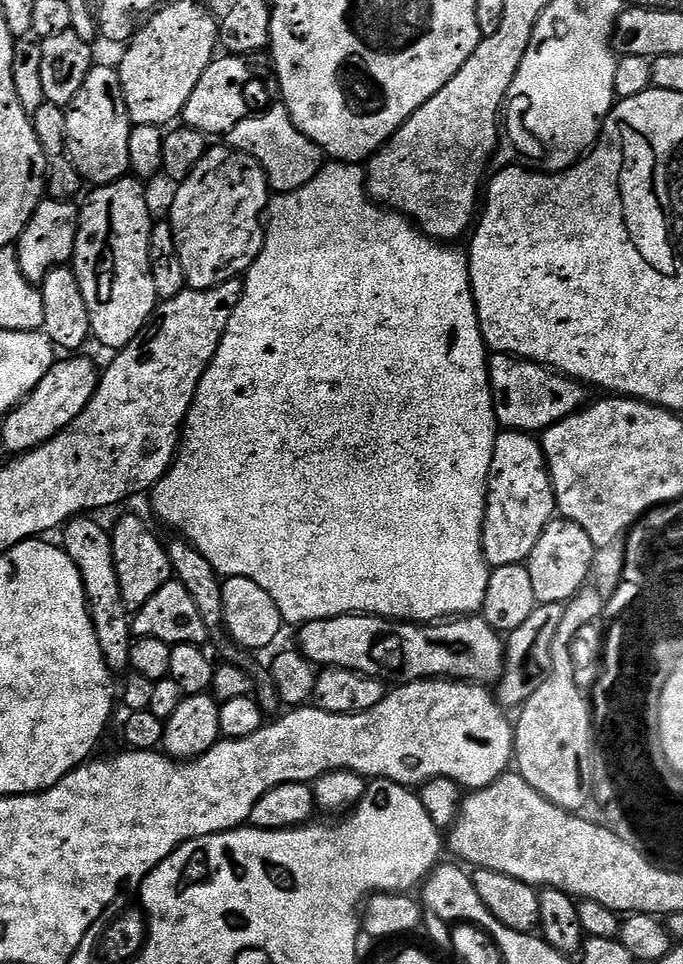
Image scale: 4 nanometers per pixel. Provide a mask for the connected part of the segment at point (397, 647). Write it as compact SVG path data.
M353 614L302 624L298 632L299 651L312 664L361 672L389 686L441 678L492 686L504 675L505 641L501 633L476 614L431 624Z

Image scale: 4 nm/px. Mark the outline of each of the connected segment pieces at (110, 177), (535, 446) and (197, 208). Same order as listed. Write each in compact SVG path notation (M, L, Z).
M100 62L93 63L90 74L86 74L86 82L82 82L82 90L78 90L78 94L66 106L66 146L68 147L68 156L72 160L73 166L78 170L81 181L92 183L92 186L99 186L101 184L109 184L115 180L125 179L130 172L130 134L132 133L134 125L130 114L126 110L126 98L122 94L122 78L119 71L115 67L112 68L108 64L100 64Z
M497 431L488 475L488 501L484 511L484 533L482 534L484 557L489 569L525 563L534 550L534 542L538 542L542 530L554 519L557 512L552 476L548 473L548 463L544 457L541 441L527 432Z
M227 146L209 147L202 162L194 166L190 178L183 180L175 191L170 223L187 287L192 290L217 288L228 280L243 277L250 265L260 256L266 231L262 221L270 203L268 180L264 177L259 162Z

